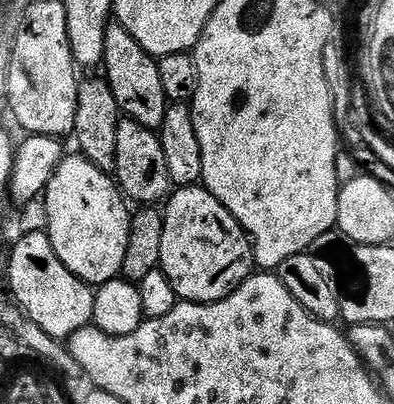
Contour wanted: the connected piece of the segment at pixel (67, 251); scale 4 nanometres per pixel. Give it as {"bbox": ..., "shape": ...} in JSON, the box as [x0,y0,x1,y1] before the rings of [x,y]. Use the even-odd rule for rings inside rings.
{"bbox":[44,154,131,286],"shape":[[[69,154],[45,187],[44,200],[47,231],[55,254],[59,254],[59,262],[90,286],[118,279],[123,254],[127,254],[131,208],[114,177],[99,170],[84,156]]]}

